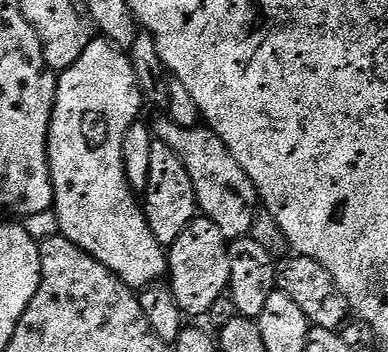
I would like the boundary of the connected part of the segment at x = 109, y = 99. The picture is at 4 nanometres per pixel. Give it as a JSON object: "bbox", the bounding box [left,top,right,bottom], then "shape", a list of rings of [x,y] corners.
{"bbox":[47,39,169,291],"shape":[[[106,39],[98,40],[88,40],[85,51],[81,51],[81,59],[77,59],[77,63],[73,63],[73,67],[62,70],[57,77],[55,106],[53,107],[53,115],[49,123],[49,139],[47,140],[47,158],[49,159],[49,167],[51,168],[51,186],[53,187],[53,195],[55,196],[53,212],[58,221],[58,232],[62,236],[67,237],[77,247],[81,247],[81,251],[85,251],[93,259],[97,259],[97,263],[109,267],[109,271],[113,271],[113,275],[121,278],[126,285],[139,291],[157,280],[166,278],[169,273],[167,268],[167,253],[164,246],[159,245],[157,239],[153,239],[153,233],[149,231],[147,216],[143,213],[143,207],[136,190],[132,189],[131,184],[127,182],[127,172],[125,171],[125,163],[123,162],[125,135],[129,131],[129,127],[140,120],[139,108],[145,105],[145,98],[139,90],[137,75],[133,75],[130,56],[124,50],[112,45],[110,41]]]}

